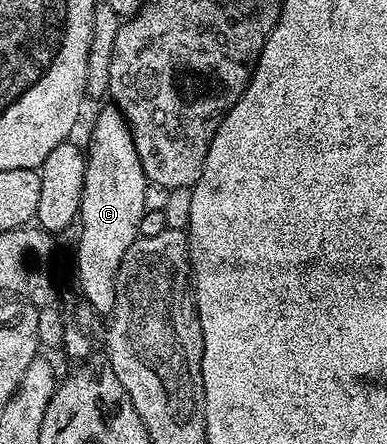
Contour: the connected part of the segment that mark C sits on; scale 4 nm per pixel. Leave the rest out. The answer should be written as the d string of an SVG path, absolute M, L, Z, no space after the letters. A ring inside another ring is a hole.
M117 107L102 109L94 126L90 129L90 150L85 150L86 178L82 188L82 208L80 210L80 225L82 221L82 234L78 237L78 289L82 297L98 313L109 315L114 311L116 299L116 275L128 247L139 238L138 228L141 217L148 210L146 203L146 189L148 182L144 171L140 167L138 152L126 120Z

